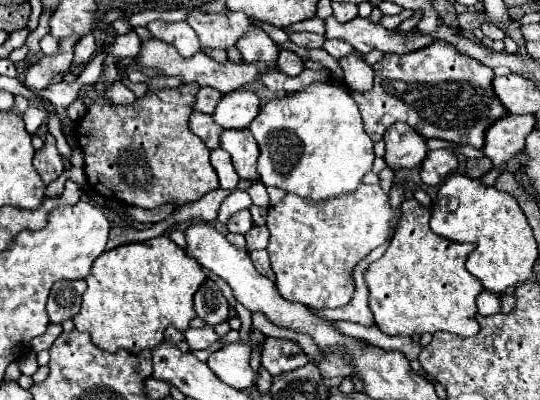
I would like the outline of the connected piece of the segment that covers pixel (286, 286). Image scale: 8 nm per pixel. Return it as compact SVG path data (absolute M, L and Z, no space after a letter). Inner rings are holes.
M363 184L355 192L321 202L311 204L299 196L287 194L277 206L269 208L267 228L271 232L271 242L267 246L271 268L277 276L275 284L283 298L291 302L301 302L305 306L315 308L339 308L345 306L353 296L353 268L361 262L371 250L385 244L391 234L391 226L399 220L399 212L391 210L389 196L381 190L381 186Z

